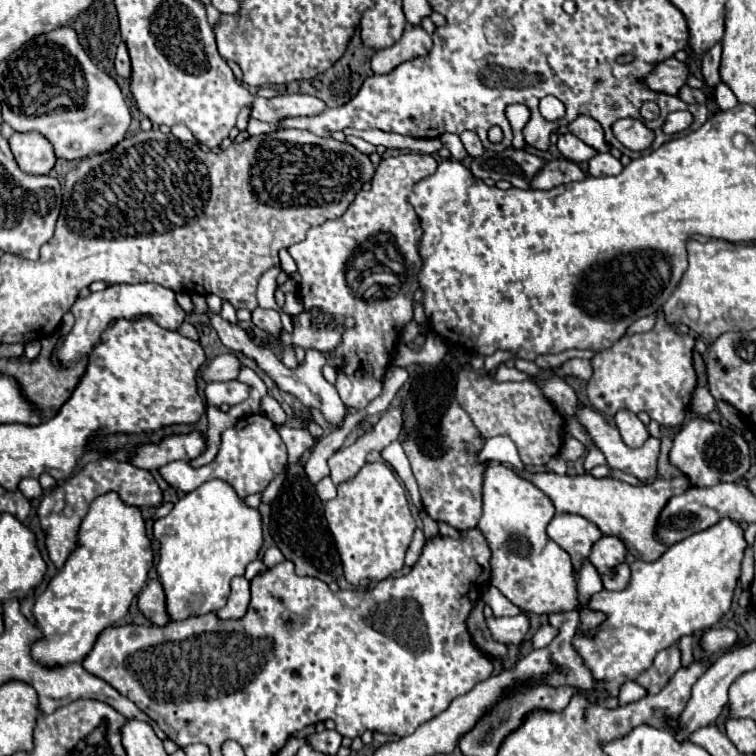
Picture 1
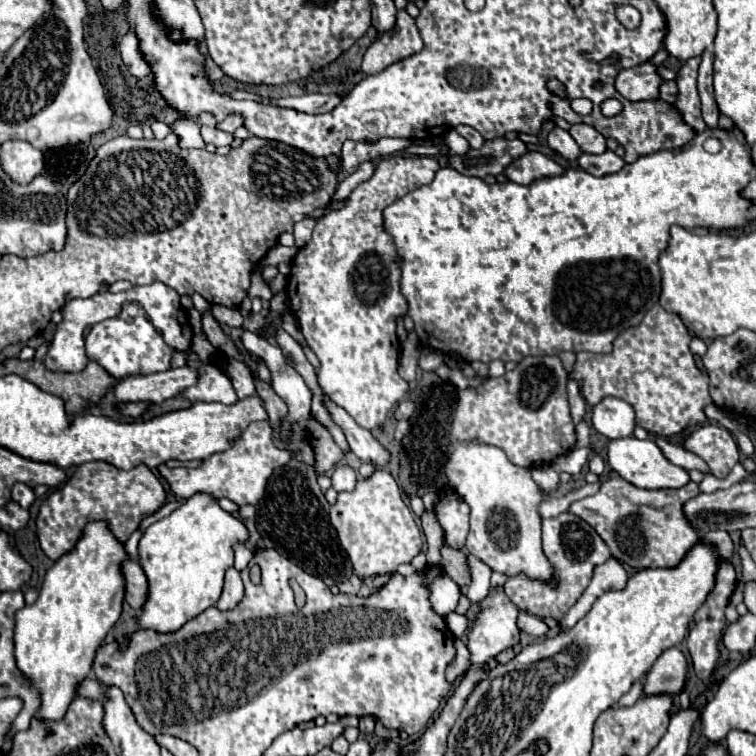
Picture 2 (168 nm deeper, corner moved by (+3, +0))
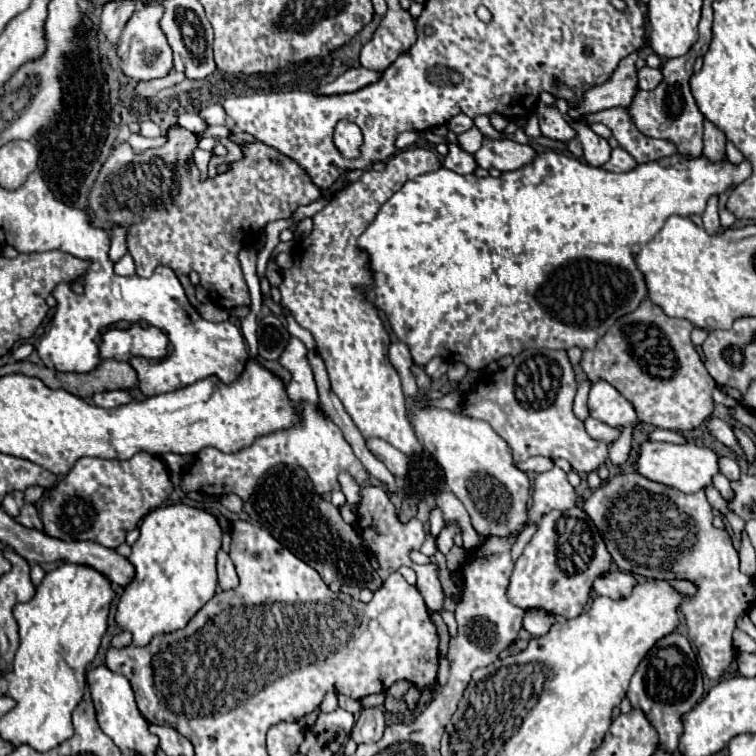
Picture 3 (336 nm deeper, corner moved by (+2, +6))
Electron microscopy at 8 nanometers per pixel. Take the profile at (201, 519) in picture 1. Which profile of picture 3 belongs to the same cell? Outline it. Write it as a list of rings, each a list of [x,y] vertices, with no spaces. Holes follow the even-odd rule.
[[[184,503],[154,509],[142,519],[140,537],[132,545],[132,553],[128,557],[128,561],[134,565],[134,579],[124,587],[124,593],[120,595],[116,617],[114,617],[118,627],[132,635],[130,645],[144,647],[156,635],[184,629],[188,621],[214,597],[218,587],[216,553],[220,549],[220,541],[222,541],[222,529],[216,517],[212,517],[202,509],[188,507]]]

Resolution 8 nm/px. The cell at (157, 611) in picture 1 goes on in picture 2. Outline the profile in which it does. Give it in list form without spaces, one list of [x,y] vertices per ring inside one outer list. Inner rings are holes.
[[[125,561],[123,563],[123,573],[125,573],[125,581],[127,581],[127,589],[125,589],[125,601],[135,609],[141,611],[147,595],[149,595],[149,583],[147,577],[141,569],[141,565],[137,561]]]

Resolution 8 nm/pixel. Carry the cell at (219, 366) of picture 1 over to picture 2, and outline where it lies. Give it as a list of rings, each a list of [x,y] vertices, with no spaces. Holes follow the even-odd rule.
[[[179,367],[165,373],[153,373],[145,377],[127,377],[119,381],[113,389],[117,401],[151,401],[161,403],[183,393],[187,387],[195,385],[199,379],[197,367]]]

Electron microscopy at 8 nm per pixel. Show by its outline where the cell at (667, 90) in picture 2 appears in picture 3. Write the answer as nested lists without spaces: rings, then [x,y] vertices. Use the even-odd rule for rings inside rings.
[[[642,67],[638,69],[638,89],[656,89],[662,81],[662,71],[660,69],[652,69],[652,67]]]

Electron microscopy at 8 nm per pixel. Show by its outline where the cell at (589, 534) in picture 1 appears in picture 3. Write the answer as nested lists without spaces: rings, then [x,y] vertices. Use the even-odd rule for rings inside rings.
[[[574,507],[570,511],[550,511],[542,517],[538,531],[518,557],[506,597],[512,605],[524,611],[544,609],[552,615],[564,615],[566,619],[578,617],[590,601],[594,579],[606,573],[610,565],[612,557],[584,509]]]

